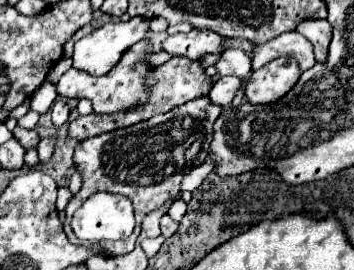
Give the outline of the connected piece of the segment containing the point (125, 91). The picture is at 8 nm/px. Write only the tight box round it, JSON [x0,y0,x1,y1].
[57,39,153,115]

